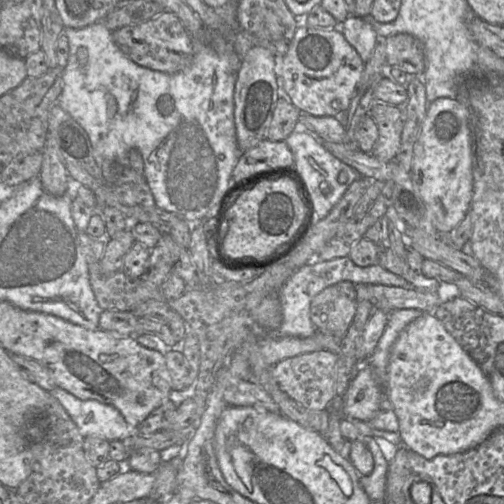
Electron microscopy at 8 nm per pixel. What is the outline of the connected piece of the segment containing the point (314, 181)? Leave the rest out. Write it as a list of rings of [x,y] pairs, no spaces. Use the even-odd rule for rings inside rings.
[[[305,129],[294,130],[286,139],[286,143],[294,156],[293,165],[302,176],[310,192],[314,205],[315,220],[321,220],[340,201],[349,186],[362,176],[354,168],[331,154],[316,135],[311,134]],[[342,171],[347,174],[347,181],[345,183],[338,181],[338,175]]]

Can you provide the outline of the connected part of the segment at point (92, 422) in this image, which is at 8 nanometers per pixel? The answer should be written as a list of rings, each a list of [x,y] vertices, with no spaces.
[[[64,389],[49,391],[67,411],[84,438],[97,437],[108,441],[125,440],[137,433],[117,408],[96,400],[81,400]]]

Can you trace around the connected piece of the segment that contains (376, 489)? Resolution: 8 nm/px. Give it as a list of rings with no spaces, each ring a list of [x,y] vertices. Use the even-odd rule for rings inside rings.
[[[361,436],[361,441],[373,456],[374,468],[369,475],[360,478],[360,484],[369,498],[377,500],[377,502],[384,502],[388,461],[376,439],[369,436]]]

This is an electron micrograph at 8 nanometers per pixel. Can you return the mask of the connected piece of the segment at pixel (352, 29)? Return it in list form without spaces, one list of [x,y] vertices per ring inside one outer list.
[[[349,16],[337,29],[345,36],[346,40],[356,49],[364,63],[372,56],[380,37],[372,24],[363,17]]]

